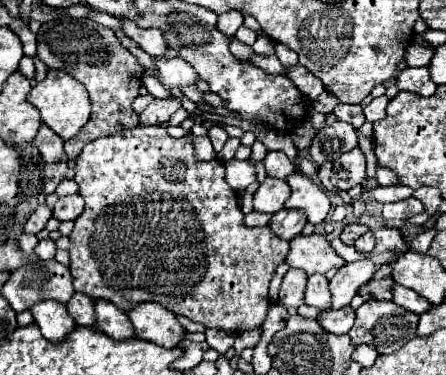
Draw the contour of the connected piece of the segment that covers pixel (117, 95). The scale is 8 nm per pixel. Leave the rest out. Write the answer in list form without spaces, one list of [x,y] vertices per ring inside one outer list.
[[[61,19],[45,23],[37,33],[37,57],[49,69],[65,71],[77,81],[81,81],[91,99],[91,119],[77,133],[77,137],[65,141],[65,153],[69,159],[77,159],[81,149],[93,139],[115,135],[123,129],[139,125],[139,117],[131,109],[131,105],[139,95],[145,71],[139,61],[131,55],[131,51],[121,45],[121,41],[113,35],[111,29],[97,25],[89,27],[87,19]]]

